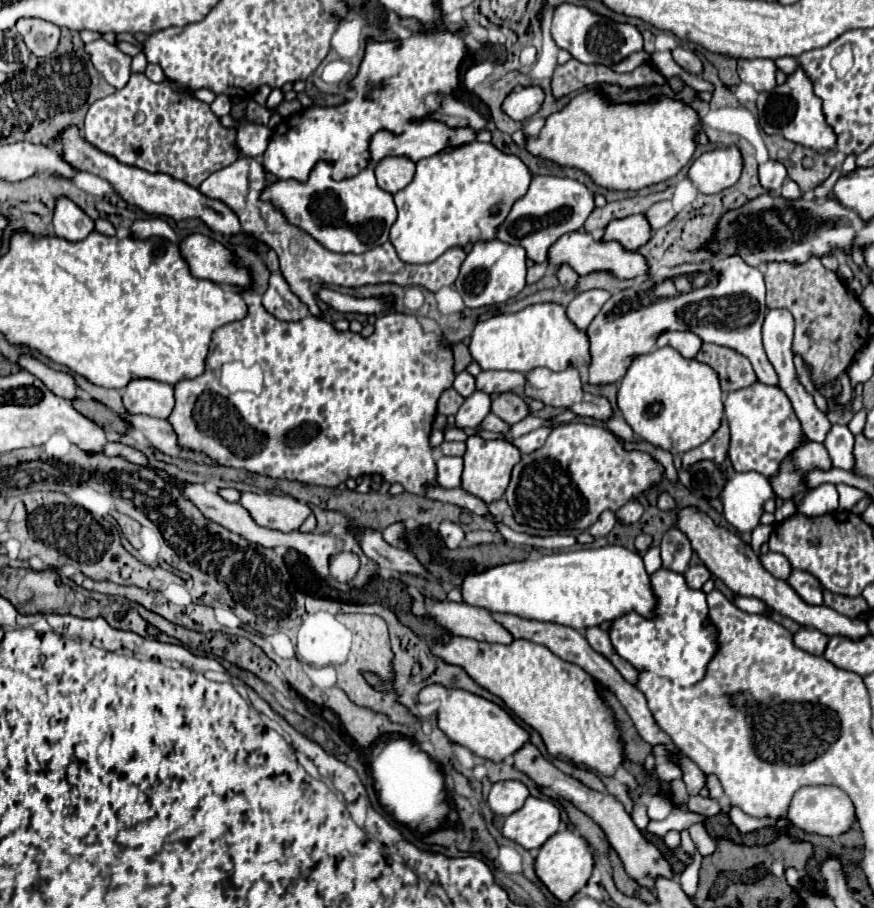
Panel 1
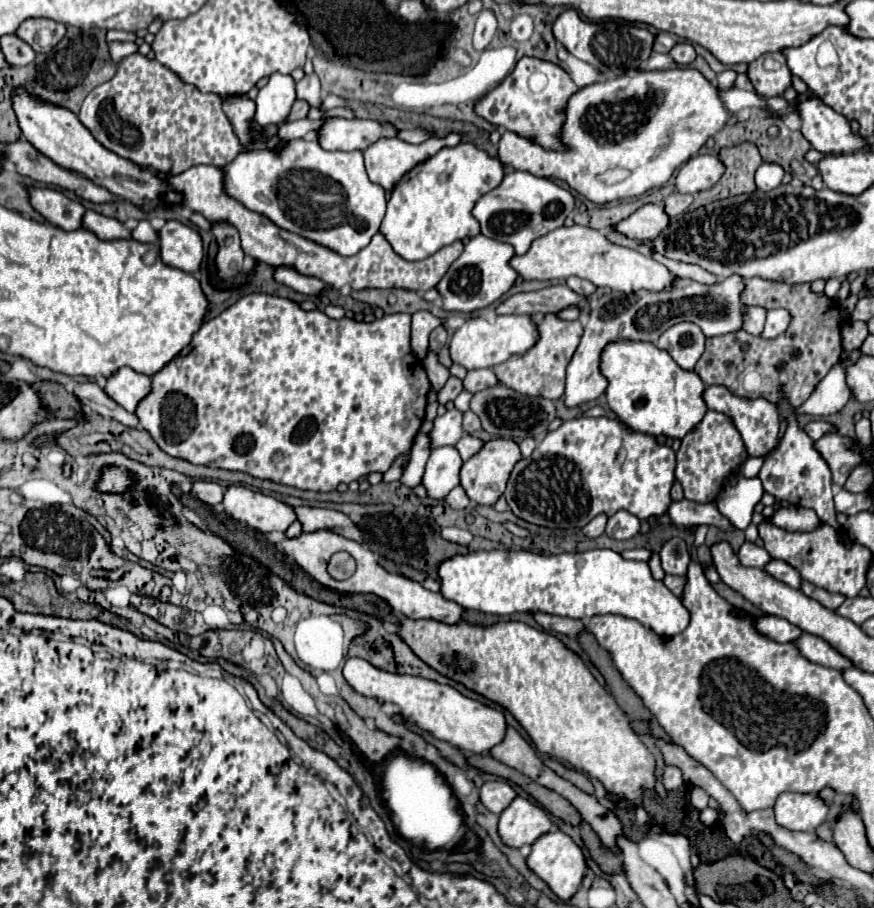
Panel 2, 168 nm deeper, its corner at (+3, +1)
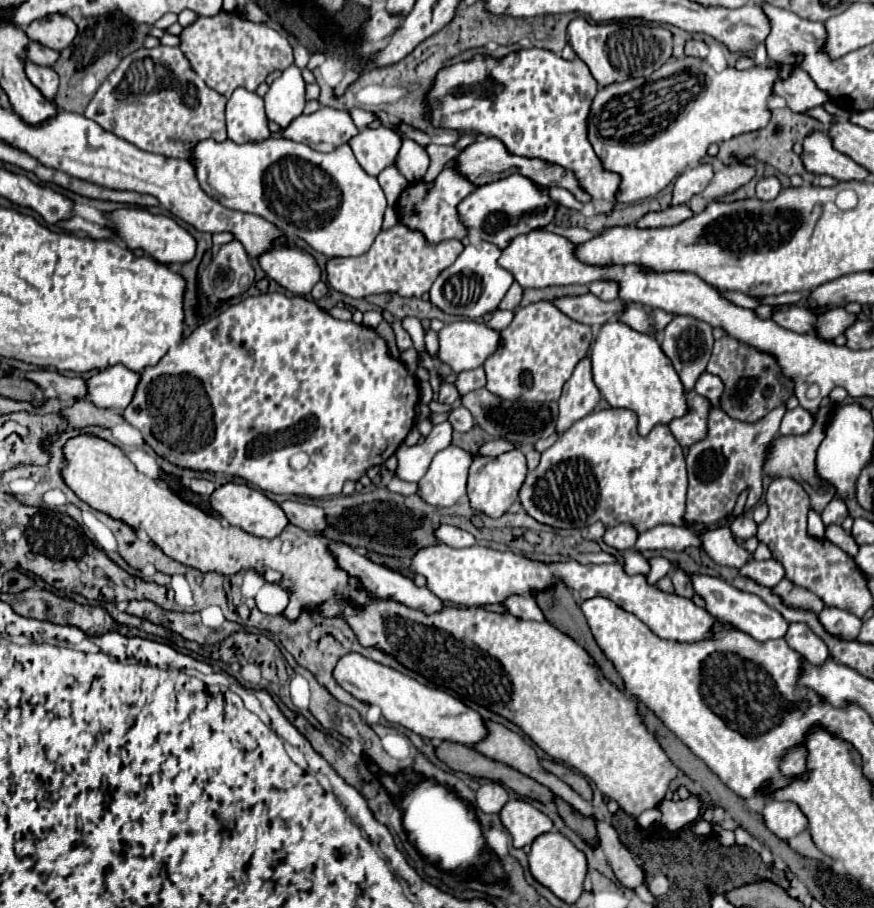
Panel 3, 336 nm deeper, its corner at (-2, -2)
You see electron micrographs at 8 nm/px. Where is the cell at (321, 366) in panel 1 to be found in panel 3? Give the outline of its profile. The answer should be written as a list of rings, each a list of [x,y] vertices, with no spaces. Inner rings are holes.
[[[261,294],[249,296],[241,300],[239,304],[229,306],[225,312],[207,320],[205,324],[195,328],[189,336],[185,336],[181,344],[171,348],[155,366],[147,366],[141,372],[141,380],[137,384],[131,404],[123,410],[123,418],[141,430],[143,440],[161,458],[169,460],[171,464],[179,468],[233,474],[273,494],[303,494],[311,498],[327,498],[327,496],[339,496],[347,480],[353,480],[353,482],[359,480],[371,466],[383,464],[391,454],[395,454],[399,444],[405,440],[405,436],[413,428],[417,402],[419,402],[417,382],[413,380],[413,376],[409,376],[401,360],[393,360],[387,354],[387,344],[375,330],[355,324],[355,322],[337,320],[327,310],[317,306],[313,300],[303,296],[289,298],[285,294]],[[297,452],[305,452],[309,456],[309,464],[303,470],[293,470],[289,466],[289,458]]]

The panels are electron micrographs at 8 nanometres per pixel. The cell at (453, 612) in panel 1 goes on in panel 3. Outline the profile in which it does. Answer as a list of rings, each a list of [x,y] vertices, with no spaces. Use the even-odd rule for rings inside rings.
[[[331,544],[329,550],[333,552],[333,556],[337,558],[339,566],[341,566],[345,572],[357,576],[357,578],[363,582],[363,588],[365,588],[365,592],[367,592],[369,596],[377,596],[377,598],[381,598],[381,600],[393,598],[393,600],[397,600],[397,602],[401,602],[401,604],[405,604],[405,606],[409,606],[409,608],[417,608],[417,610],[423,610],[423,612],[427,612],[427,614],[441,610],[443,602],[441,602],[429,588],[425,588],[425,586],[423,586],[423,588],[417,588],[411,578],[405,578],[405,576],[401,576],[399,572],[393,572],[393,570],[385,568],[385,566],[379,566],[379,564],[371,562],[367,556],[353,552],[351,546]]]

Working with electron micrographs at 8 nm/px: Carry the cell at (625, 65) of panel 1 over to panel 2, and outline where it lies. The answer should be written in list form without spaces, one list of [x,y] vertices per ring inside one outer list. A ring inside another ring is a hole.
[[[676,43],[670,49],[670,57],[678,63],[678,65],[690,65],[696,59],[696,51],[690,43]]]

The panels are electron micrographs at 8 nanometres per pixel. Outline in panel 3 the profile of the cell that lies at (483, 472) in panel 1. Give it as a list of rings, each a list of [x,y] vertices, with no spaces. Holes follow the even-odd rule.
[[[519,448],[505,452],[497,458],[491,458],[491,456],[475,458],[469,468],[469,482],[467,482],[467,496],[469,496],[471,508],[491,518],[503,516],[509,510],[509,506],[517,500],[517,494],[525,482],[525,476],[527,476],[527,464]]]

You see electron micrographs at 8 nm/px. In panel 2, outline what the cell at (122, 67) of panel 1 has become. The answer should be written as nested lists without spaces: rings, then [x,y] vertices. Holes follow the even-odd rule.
[[[120,41],[110,43],[110,57],[112,57],[114,65],[120,65],[128,55],[132,55],[136,51],[138,51],[136,43],[120,43]]]

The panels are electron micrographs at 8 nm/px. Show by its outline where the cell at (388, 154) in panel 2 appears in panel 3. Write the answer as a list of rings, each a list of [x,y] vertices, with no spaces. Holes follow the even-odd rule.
[[[367,126],[349,140],[349,146],[361,168],[367,174],[377,176],[381,170],[393,164],[395,154],[399,154],[401,148],[401,138],[385,126],[379,128]]]

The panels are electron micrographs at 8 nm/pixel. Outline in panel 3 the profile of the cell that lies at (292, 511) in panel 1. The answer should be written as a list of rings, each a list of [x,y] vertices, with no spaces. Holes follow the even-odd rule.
[[[227,482],[223,486],[219,486],[211,498],[211,508],[223,518],[227,520],[231,526],[237,526],[253,536],[259,536],[259,538],[275,538],[277,534],[281,534],[281,530],[289,524],[289,520],[285,518],[285,512],[275,504],[271,502],[267,496],[263,496],[259,490],[255,488],[249,488],[247,484],[233,484],[233,482]]]

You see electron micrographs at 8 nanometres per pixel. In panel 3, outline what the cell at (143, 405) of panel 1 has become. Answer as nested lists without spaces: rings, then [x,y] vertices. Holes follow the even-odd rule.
[[[115,364],[105,370],[99,370],[91,378],[85,380],[87,386],[87,400],[93,402],[97,408],[121,408],[129,406],[133,398],[133,390],[137,388],[139,374]]]

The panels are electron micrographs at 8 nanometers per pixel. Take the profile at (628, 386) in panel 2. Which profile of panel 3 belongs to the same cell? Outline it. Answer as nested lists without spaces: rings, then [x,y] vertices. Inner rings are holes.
[[[607,322],[599,328],[589,358],[599,392],[613,408],[629,408],[639,416],[641,436],[647,436],[653,426],[669,424],[687,412],[687,394],[681,380],[653,336],[637,332],[625,322]]]

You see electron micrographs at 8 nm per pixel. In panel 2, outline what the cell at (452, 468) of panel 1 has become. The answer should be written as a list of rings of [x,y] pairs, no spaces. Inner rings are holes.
[[[438,447],[432,449],[430,459],[426,463],[422,485],[432,499],[444,499],[458,483],[458,473],[462,467],[462,459],[456,447]]]

